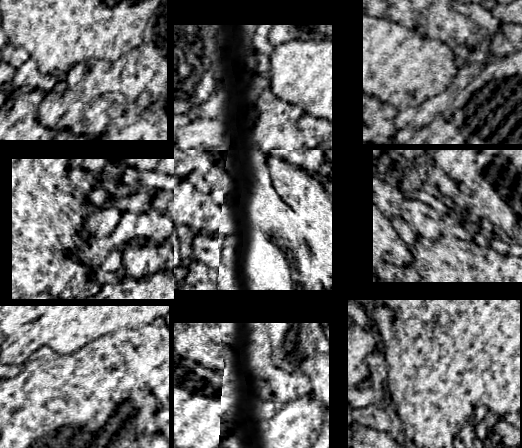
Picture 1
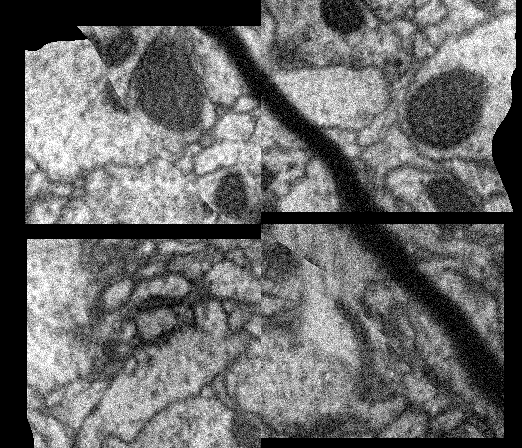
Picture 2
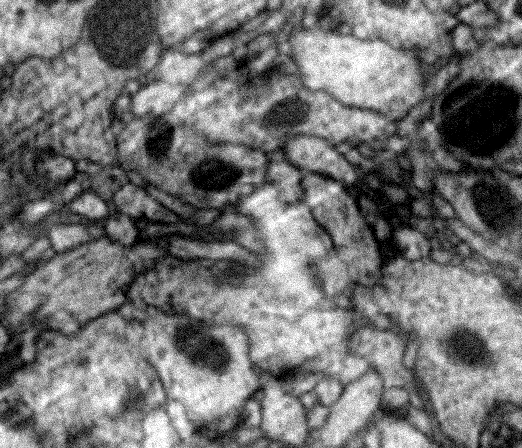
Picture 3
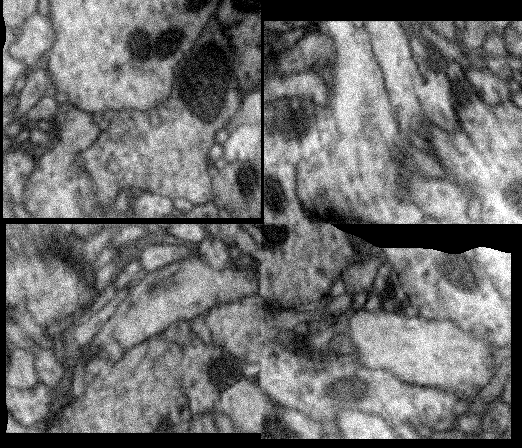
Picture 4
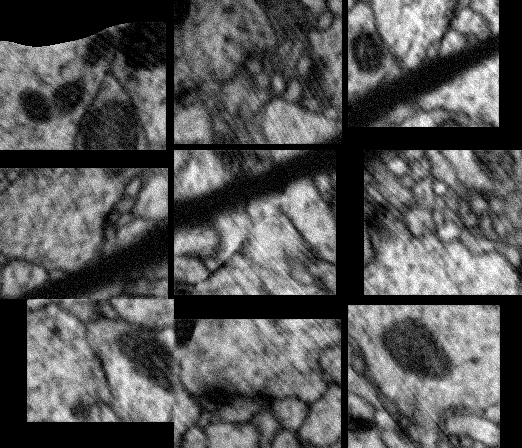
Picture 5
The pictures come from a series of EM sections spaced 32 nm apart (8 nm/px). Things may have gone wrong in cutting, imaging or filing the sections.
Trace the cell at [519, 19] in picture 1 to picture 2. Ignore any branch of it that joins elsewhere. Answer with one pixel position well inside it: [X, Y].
[434, 11]

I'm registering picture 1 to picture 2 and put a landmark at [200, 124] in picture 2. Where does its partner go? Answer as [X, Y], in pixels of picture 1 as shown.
[192, 97]

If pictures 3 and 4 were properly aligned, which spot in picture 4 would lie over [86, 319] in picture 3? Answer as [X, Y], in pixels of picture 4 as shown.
[131, 346]

